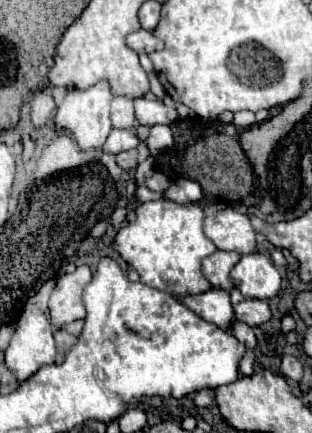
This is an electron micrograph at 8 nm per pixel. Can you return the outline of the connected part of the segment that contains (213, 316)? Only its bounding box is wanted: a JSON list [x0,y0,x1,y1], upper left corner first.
[183,288,235,332]

